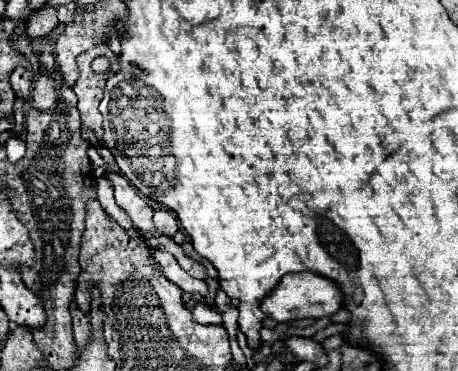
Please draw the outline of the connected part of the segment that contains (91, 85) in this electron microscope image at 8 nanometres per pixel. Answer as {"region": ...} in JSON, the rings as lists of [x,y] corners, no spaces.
{"region":[[[99,44],[91,52],[83,52],[79,56],[79,66],[81,66],[81,76],[77,78],[77,84],[73,92],[77,94],[79,100],[79,112],[81,112],[81,122],[83,126],[91,128],[97,138],[103,138],[103,128],[101,128],[101,112],[99,112],[99,102],[103,98],[103,86],[105,86],[105,74],[97,74],[91,70],[91,62],[97,56],[105,56],[111,61],[114,54],[105,44]]]}

